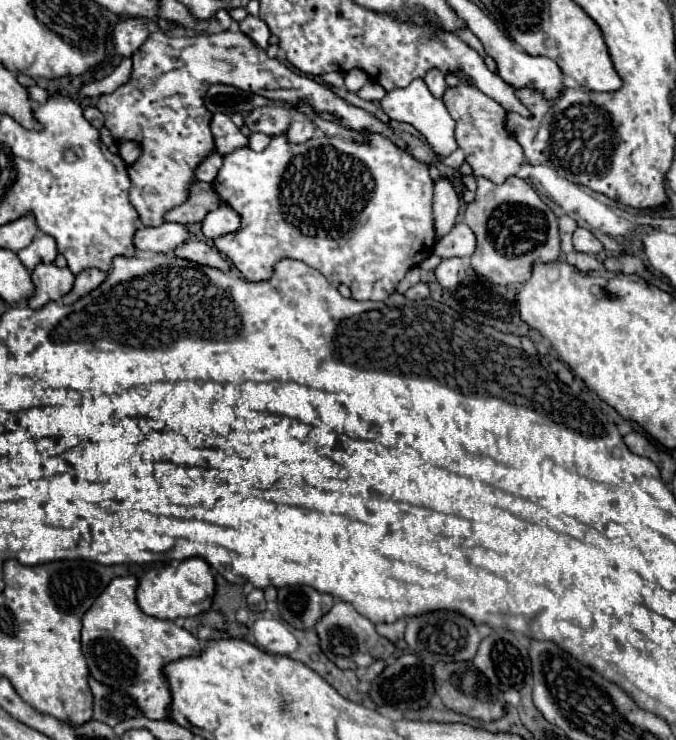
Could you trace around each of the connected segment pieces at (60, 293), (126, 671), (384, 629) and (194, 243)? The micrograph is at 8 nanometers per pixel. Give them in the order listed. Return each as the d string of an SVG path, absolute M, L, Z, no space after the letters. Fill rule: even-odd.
M37 264L31 270L35 294L27 300L29 308L37 310L51 300L61 300L73 288L73 272L69 268L57 268L55 264Z
M135 576L115 578L83 616L81 644L91 676L135 700L141 716L149 720L171 720L171 690L163 674L169 662L201 654L199 640L171 620L147 616L135 598L139 580Z
M397 620L393 624L377 624L377 632L391 642L401 640L405 634L405 620Z
M187 240L183 246L175 248L175 254L179 258L193 260L193 262L203 264L203 266L211 266L211 268L219 268L223 272L231 272L227 260L219 254L219 250L211 248L209 244L201 242L201 240Z

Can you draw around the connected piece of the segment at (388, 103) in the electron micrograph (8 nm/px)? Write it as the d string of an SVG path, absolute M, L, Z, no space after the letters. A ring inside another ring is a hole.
M413 80L407 88L387 92L385 98L381 100L381 108L391 120L407 122L407 124L415 126L425 136L425 140L431 144L431 148L437 156L449 156L451 152L457 150L457 142L455 142L455 134L453 134L455 120L449 116L443 100L437 100L431 96L431 92L427 90L423 80Z

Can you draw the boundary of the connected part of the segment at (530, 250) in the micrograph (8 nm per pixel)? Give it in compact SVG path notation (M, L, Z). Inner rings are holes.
M509 176L503 184L493 184L487 178L477 178L477 190L475 190L475 200L467 204L465 210L465 222L467 226L475 232L477 236L477 250L471 256L471 266L477 274L483 278L495 282L495 284L521 284L531 278L531 268L535 262L553 262L561 256L561 246L559 246L559 226L557 226L557 216L553 210L539 198L539 194L521 178Z

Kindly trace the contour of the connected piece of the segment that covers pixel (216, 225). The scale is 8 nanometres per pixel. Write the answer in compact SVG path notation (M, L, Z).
M221 204L217 210L213 210L205 216L201 230L203 230L203 236L211 238L211 240L231 234L231 232L239 230L239 214L233 208L229 208L227 204Z

